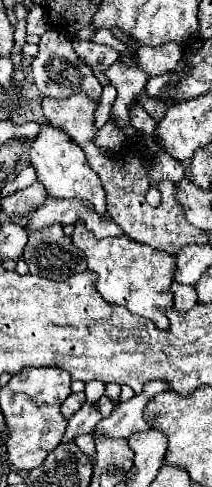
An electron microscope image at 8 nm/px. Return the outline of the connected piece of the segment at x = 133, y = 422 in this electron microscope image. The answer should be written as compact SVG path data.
M149 380L145 384L145 390L137 396L133 396L127 402L121 402L115 406L115 410L111 412L109 418L101 420L95 430L93 430L93 438L97 436L111 436L111 438L129 438L135 432L147 430L147 422L143 420L143 410L147 406L147 402L159 394L165 392L169 386L165 382L155 382Z

